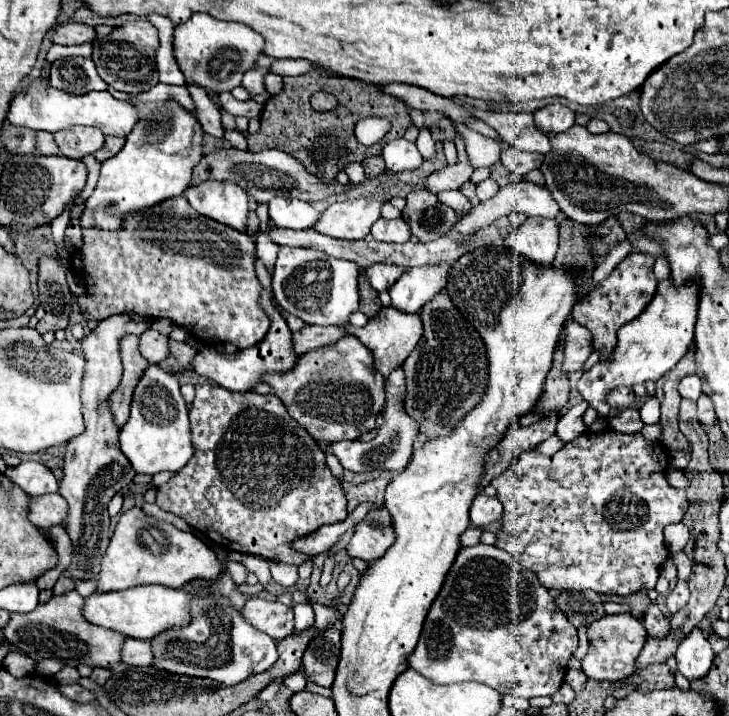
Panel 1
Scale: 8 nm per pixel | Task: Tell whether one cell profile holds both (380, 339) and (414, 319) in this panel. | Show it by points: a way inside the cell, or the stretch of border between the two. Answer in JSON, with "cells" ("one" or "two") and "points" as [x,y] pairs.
{"cells":"one","points":[[397,331]]}

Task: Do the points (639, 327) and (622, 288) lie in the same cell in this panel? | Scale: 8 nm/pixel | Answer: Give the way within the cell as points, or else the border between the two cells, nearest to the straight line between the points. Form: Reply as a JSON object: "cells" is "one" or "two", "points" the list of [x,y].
{"cells":"two","points":[[611,355],[613,355],[613,351],[617,346],[618,330],[624,324],[637,318],[646,309],[646,306],[652,301],[656,293],[659,282]]}

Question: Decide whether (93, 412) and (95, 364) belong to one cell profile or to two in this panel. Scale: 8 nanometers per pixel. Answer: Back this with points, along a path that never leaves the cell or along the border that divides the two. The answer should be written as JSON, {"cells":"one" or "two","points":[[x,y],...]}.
{"cells":"one","points":[[93,390]]}

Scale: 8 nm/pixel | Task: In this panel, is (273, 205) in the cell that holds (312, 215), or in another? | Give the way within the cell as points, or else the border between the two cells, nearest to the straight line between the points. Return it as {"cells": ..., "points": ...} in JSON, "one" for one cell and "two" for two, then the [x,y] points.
{"cells":"one","points":[[310,215]]}

